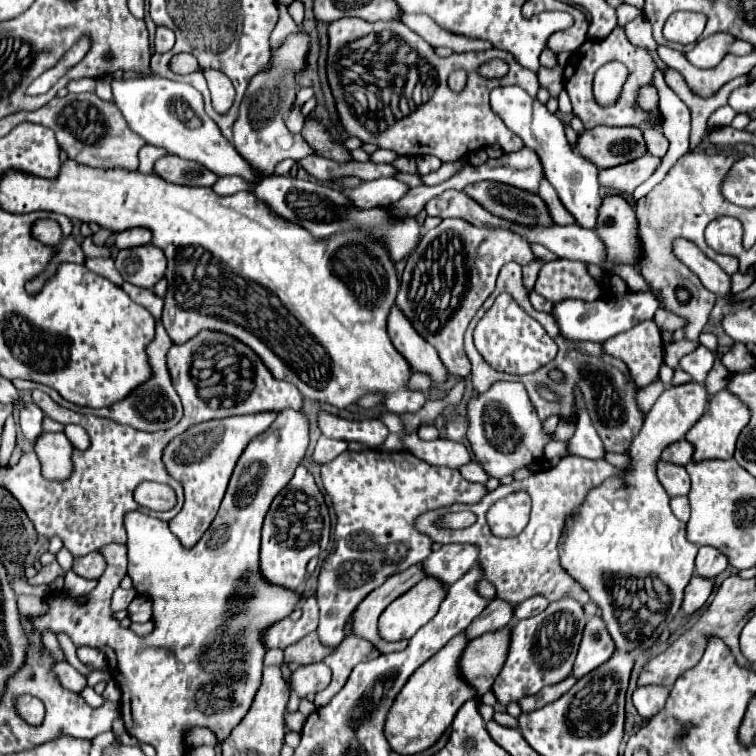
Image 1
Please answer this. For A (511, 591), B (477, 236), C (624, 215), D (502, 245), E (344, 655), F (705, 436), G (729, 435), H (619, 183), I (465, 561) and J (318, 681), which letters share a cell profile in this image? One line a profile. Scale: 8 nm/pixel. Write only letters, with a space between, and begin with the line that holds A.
A
B D
C
E
F G
H
I
J

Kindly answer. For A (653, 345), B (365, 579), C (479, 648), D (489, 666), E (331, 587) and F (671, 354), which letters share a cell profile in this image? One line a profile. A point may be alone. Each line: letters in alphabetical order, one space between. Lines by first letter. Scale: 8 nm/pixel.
A
B E
C D
F

